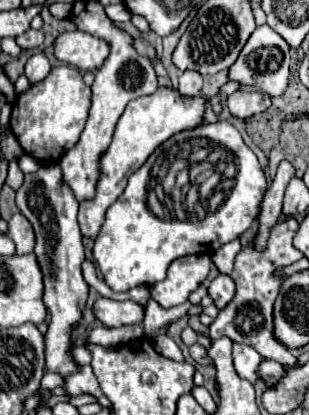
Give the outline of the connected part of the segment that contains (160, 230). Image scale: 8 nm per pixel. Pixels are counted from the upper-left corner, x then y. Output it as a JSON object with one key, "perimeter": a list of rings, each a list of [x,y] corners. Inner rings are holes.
{"perimeter":[[[223,120],[215,124],[205,122],[195,130],[179,132],[161,144],[147,162],[129,176],[125,192],[107,210],[101,232],[95,238],[93,262],[103,274],[105,284],[115,292],[125,292],[137,286],[153,286],[155,282],[165,278],[167,268],[175,258],[187,254],[211,254],[219,246],[241,236],[257,218],[265,190],[267,182],[257,156],[247,148],[241,134],[231,124]],[[193,138],[209,138],[217,146],[225,146],[225,150],[233,150],[233,154],[237,154],[237,182],[233,184],[233,190],[229,190],[229,198],[221,202],[221,210],[217,210],[217,214],[207,214],[205,218],[201,218],[201,222],[161,222],[161,218],[153,218],[153,214],[149,214],[149,206],[145,206],[145,186],[149,182],[149,170],[162,151],[169,152],[176,142],[183,143]]]}

